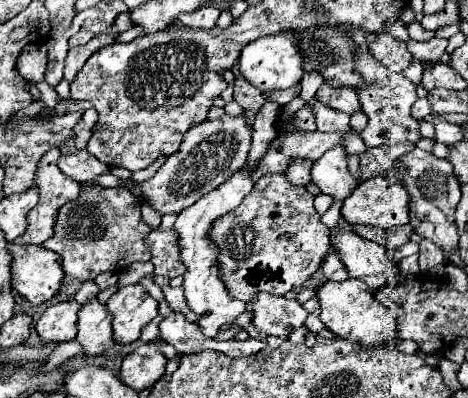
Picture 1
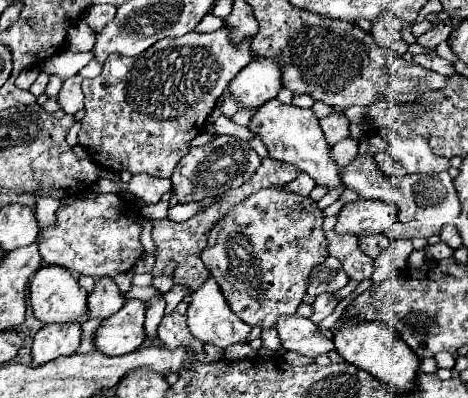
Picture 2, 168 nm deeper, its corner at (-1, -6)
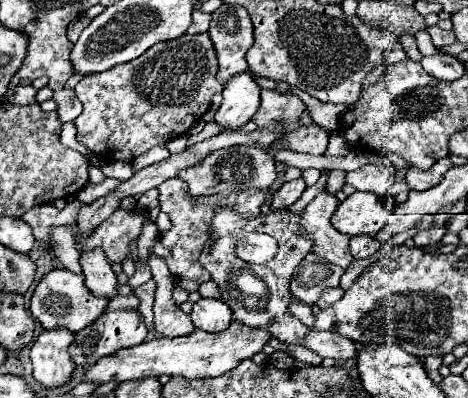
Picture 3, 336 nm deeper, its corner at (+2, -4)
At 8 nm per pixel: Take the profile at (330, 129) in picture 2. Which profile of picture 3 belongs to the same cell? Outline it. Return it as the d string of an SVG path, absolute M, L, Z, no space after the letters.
M318 125L300 127L300 129L296 129L296 135L292 135L292 131L290 131L280 141L274 141L270 147L272 149L290 149L296 153L324 155L326 147L328 147L328 133Z

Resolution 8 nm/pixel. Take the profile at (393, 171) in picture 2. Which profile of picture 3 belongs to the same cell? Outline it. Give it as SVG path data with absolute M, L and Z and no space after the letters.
M364 165L346 173L346 183L350 183L356 191L368 191L384 197L394 183L394 169L382 165Z

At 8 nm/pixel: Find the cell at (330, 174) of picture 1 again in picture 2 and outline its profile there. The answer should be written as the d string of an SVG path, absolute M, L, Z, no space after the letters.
M271 99L251 119L249 129L263 139L269 157L293 163L295 167L299 167L299 171L307 173L319 187L337 189L343 185L337 171L337 163L331 157L333 149L325 141L325 135L319 127L319 119L313 115L311 109L299 109L295 105L283 105L277 99Z

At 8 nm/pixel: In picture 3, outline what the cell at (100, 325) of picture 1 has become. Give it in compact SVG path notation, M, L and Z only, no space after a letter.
M92 249L92 251L84 251L80 255L80 265L86 277L86 287L98 295L98 297L110 297L114 299L116 293L116 275L108 263L108 257L102 249Z

